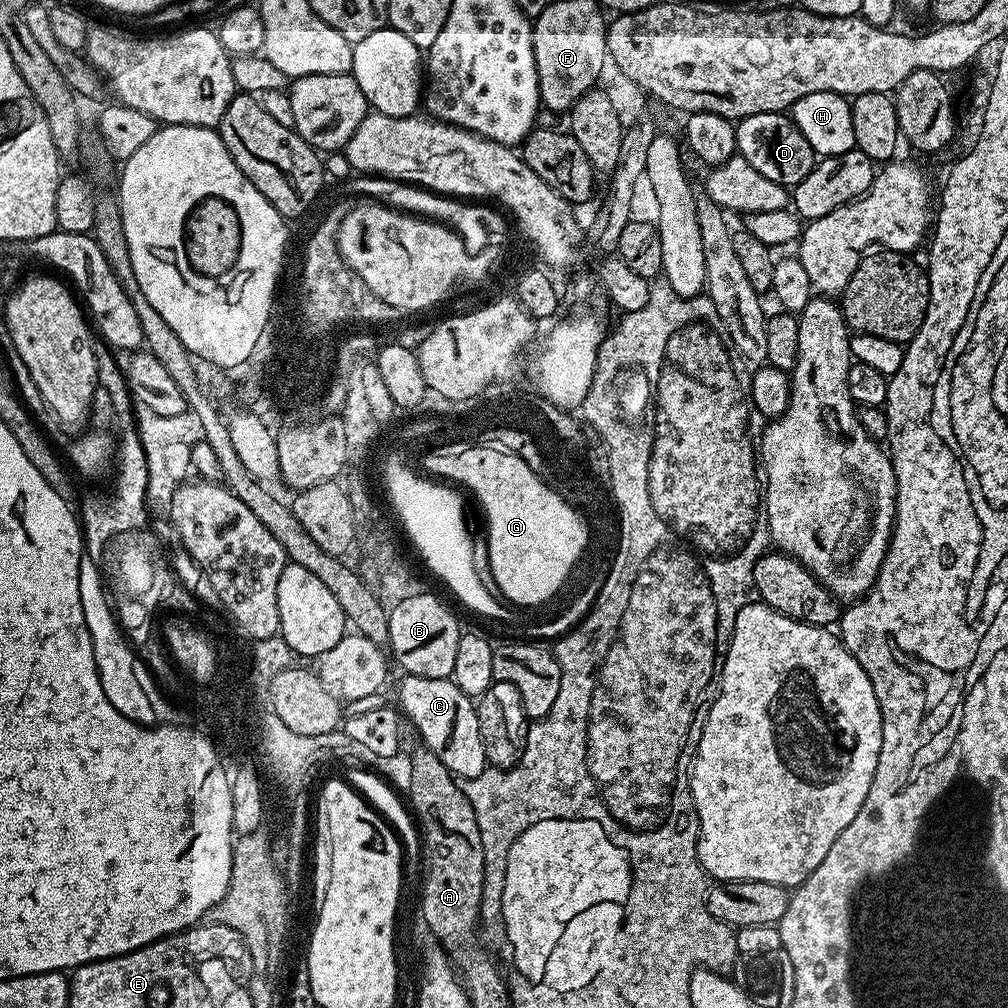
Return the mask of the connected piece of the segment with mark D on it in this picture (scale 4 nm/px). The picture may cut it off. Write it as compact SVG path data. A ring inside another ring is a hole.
M767 112L747 116L736 124L736 149L750 166L772 182L787 188L802 182L816 165L817 155L787 113Z

